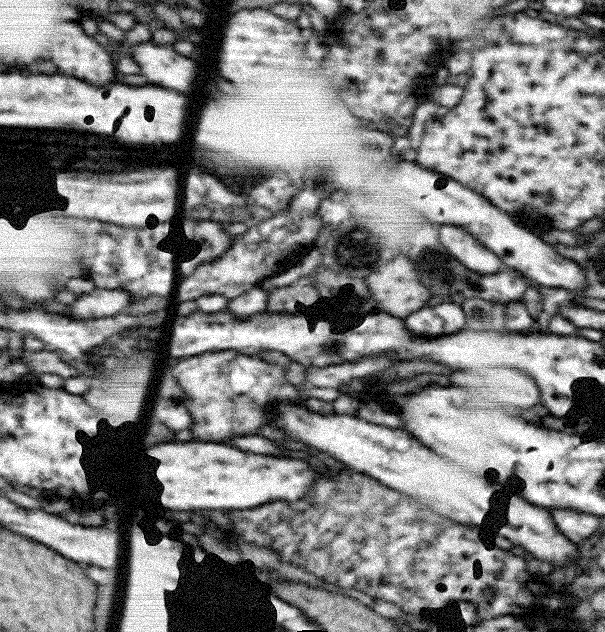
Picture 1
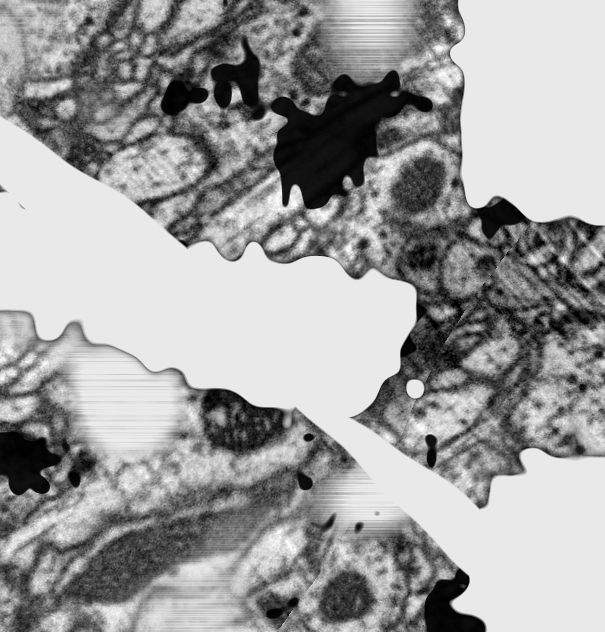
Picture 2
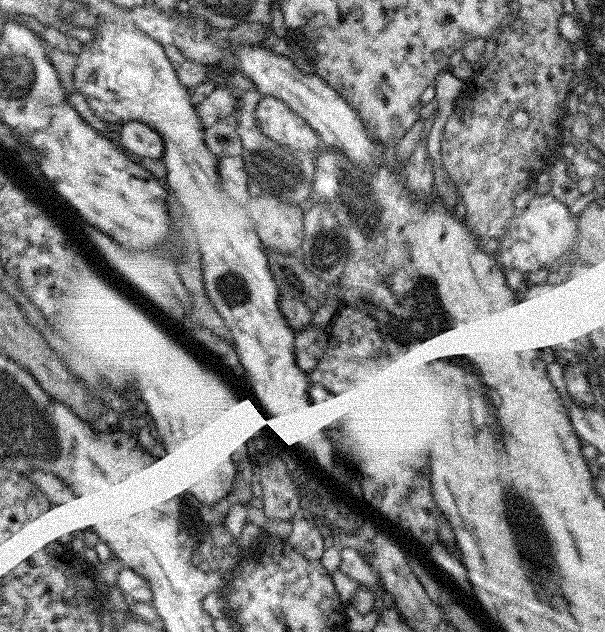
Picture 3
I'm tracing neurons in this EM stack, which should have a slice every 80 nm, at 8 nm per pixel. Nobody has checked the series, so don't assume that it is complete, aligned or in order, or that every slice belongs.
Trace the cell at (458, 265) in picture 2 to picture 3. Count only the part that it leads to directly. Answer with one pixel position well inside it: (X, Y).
(276, 224)

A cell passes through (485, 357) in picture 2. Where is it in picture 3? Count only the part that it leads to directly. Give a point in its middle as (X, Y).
(276, 121)

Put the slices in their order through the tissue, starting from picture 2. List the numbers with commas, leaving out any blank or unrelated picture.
2, 1, 3

